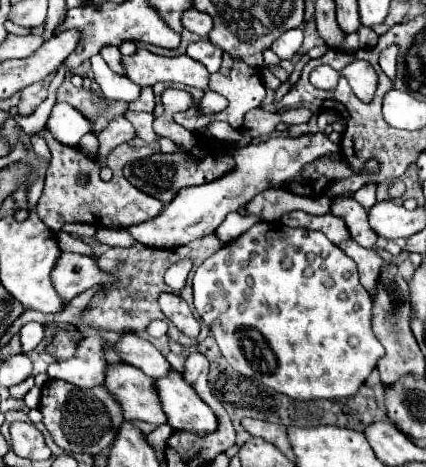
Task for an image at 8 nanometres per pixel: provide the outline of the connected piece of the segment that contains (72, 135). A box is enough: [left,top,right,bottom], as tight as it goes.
[47,103,91,147]

